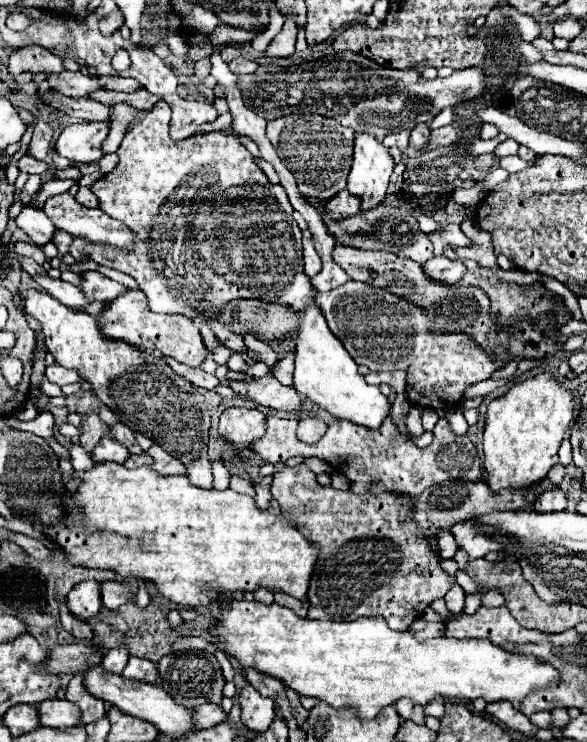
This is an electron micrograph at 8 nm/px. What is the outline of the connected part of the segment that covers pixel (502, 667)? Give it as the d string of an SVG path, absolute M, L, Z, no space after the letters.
M230 600L230 608L222 612L222 618L220 618L220 626L216 628L218 638L226 644L224 652L236 656L240 660L240 664L244 668L252 666L268 676L274 676L274 678L280 678L284 680L286 686L290 686L292 690L296 690L300 696L314 696L314 698L320 698L324 702L328 702L330 706L334 708L350 708L358 714L360 720L370 720L372 716L376 716L380 712L380 708L384 706L390 706L394 702L398 702L400 698L410 698L414 704L420 704L420 706L426 706L428 702L432 702L436 696L442 696L442 698L452 698L452 700L476 700L476 698L484 698L486 702L500 702L500 700L510 700L514 704L514 708L520 708L522 700L536 692L536 690L546 690L550 684L558 682L560 680L560 674L558 670L548 664L548 662L542 662L542 660L536 660L536 656L530 656L530 654L518 654L518 652L510 652L510 650L504 650L496 644L492 644L490 640L480 640L480 638L468 638L468 640L458 640L458 638L446 638L446 636L440 636L440 638L432 638L432 640L426 640L426 642L418 642L414 638L412 632L398 632L398 630L390 630L390 626L386 624L386 620L382 616L362 616L354 622L322 622L322 620L308 620L308 618L300 618L294 610L290 610L288 606L282 606L282 604L262 604L262 602L248 602L248 600Z

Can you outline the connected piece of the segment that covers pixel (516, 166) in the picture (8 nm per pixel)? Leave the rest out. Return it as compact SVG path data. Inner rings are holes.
M513 155L500 158L499 165L509 173L516 173L528 167L529 163L524 162L518 155Z

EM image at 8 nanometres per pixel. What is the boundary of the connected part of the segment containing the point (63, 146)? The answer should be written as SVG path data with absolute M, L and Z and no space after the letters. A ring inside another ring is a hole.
M76 122L62 130L56 152L74 162L96 162L102 158L100 144L108 134L108 122Z

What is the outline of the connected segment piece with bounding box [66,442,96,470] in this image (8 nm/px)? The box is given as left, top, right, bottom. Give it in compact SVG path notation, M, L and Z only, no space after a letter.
M74 442L72 446L66 446L70 450L70 456L72 456L72 466L74 470L90 470L96 466L96 462L92 460L92 456L78 444Z

